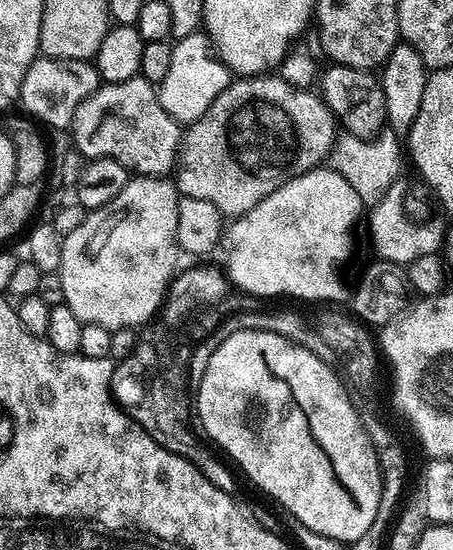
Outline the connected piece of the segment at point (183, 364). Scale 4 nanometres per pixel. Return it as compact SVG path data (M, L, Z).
M221 266L218 267L190 267L179 270L170 287L166 290L166 298L162 301L162 306L153 320L137 332L138 340L134 343L134 348L123 357L115 366L114 376L110 382L110 390L114 397L114 402L140 424L164 449L172 453L182 455L185 459L193 463L204 472L208 481L212 481L221 491L237 492L238 483L230 476L230 471L225 467L217 454L209 455L204 448L198 444L198 439L189 431L186 426L192 423L192 391L188 386L190 378L190 358L197 343L204 341L217 327L222 324L224 317L237 315L239 313L254 313L259 310L259 296L249 295L246 291L239 291L230 281L229 275Z

